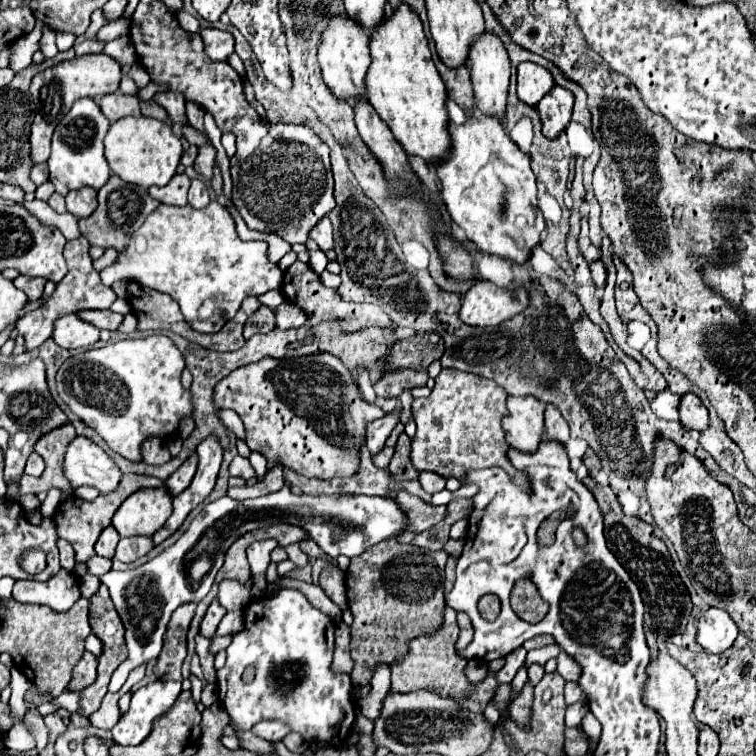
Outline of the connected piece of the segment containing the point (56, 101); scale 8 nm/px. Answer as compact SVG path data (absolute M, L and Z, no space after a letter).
M98 53L98 55L84 55L84 57L74 57L70 61L64 61L56 67L50 67L46 71L40 71L30 85L32 101L36 105L36 119L32 125L32 135L30 135L30 145L32 145L32 161L34 163L44 163L48 161L50 155L50 139L54 133L54 127L60 123L60 119L72 109L72 103L82 97L98 99L108 93L118 91L122 71L120 63L114 61L112 57Z

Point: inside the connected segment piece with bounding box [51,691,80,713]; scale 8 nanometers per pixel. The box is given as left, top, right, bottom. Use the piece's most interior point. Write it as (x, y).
(68, 700)

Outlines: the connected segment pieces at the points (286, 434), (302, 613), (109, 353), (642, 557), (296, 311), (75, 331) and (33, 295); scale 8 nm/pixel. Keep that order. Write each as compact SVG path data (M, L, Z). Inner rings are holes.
M310 355L310 359L262 359L258 363L252 363L250 367L240 367L238 371L232 371L226 379L222 379L222 383L218 383L216 391L214 391L214 403L218 403L220 409L232 409L234 413L238 413L238 417L244 421L244 427L246 427L246 443L250 447L250 451L258 451L266 457L268 461L268 469L274 467L274 463L282 463L284 467L304 475L304 477L318 477L318 479L330 479L330 477L350 477L354 475L356 467L358 467L358 447L364 445L366 441L366 423L372 421L372 419L378 419L378 417L384 417L386 413L372 405L372 403L366 403L360 395L360 389L358 385L354 383L350 371L346 371L346 367L342 367L342 363L338 363L338 359L334 359L334 355Z
M280 591L276 597L264 597L246 607L244 629L234 635L228 651L226 665L218 671L218 697L238 729L252 729L266 719L282 719L292 731L304 735L306 741L326 741L342 745L356 719L356 709L350 701L352 681L350 675L334 675L330 671L334 653L334 623L328 615L314 609L304 593ZM248 665L256 665L252 683L242 681Z
M150 335L144 339L124 339L100 349L88 349L66 359L66 363L58 369L56 385L62 401L70 407L70 411L78 415L88 427L92 427L114 453L128 461L142 461L140 447L146 439L160 437L170 441L178 433L180 421L192 417L192 395L180 385L182 371L184 359L172 339L164 335Z
M584 477L582 483L592 491L596 501L600 501L600 511L604 517L604 535L608 549L614 553L614 557L626 567L634 583L638 583L642 599L644 599L644 623L648 629L656 631L658 635L676 635L686 629L688 617L692 613L692 601L690 593L680 581L672 561L670 553L666 551L664 541L654 537L652 527L640 519L626 517L622 513L622 507L618 505L616 497L610 493L610 487L600 487L592 477Z
M282 303L275 309L275 322L278 329L296 329L306 323L306 315L298 305Z
M70 313L70 315L56 319L52 339L64 349L90 347L100 339L100 329L78 319L76 313Z
M20 275L18 279L14 279L14 285L18 289L22 289L26 295L28 295L28 301L36 301L42 297L42 291L44 291L44 285L46 285L46 279L42 277L28 277L28 275Z

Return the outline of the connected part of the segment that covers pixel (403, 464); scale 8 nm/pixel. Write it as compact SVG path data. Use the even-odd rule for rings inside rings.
M402 433L396 441L392 461L388 465L388 471L396 481L406 481L406 479L418 479L418 471L410 463L410 437Z

